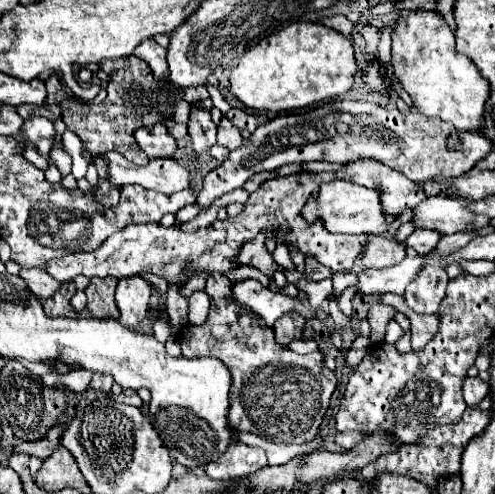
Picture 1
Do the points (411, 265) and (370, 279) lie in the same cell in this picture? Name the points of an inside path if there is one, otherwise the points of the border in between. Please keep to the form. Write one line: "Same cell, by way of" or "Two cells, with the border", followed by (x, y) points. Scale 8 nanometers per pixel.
Same cell, by way of (390, 274)

